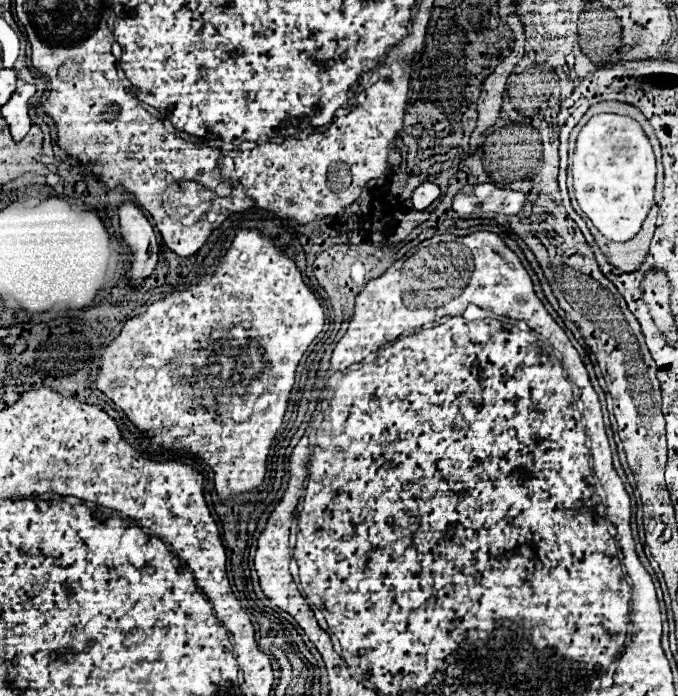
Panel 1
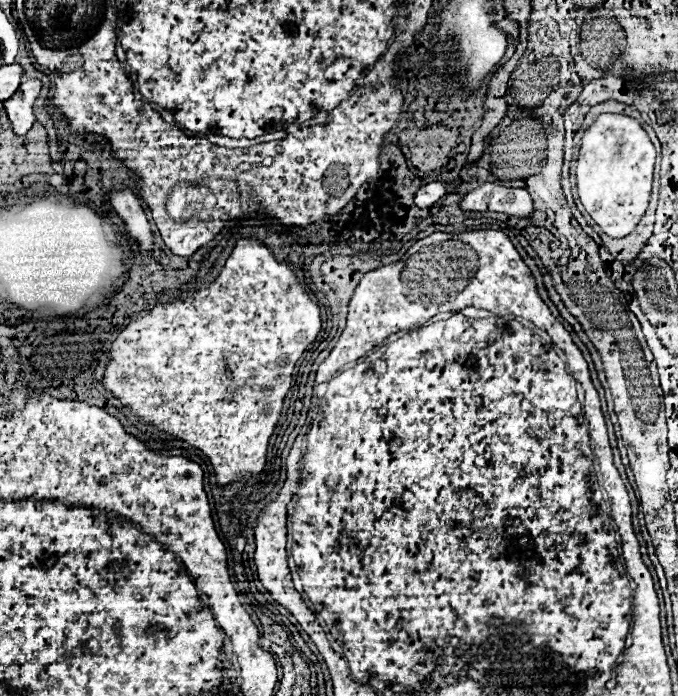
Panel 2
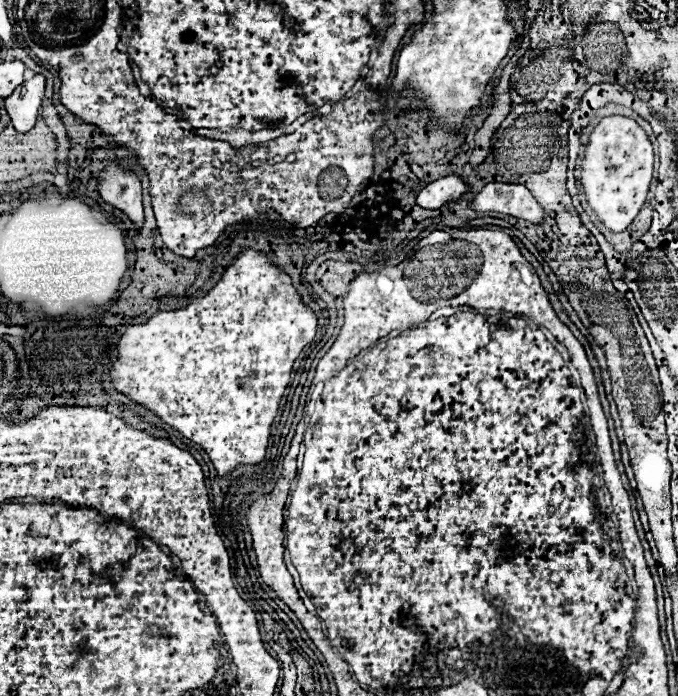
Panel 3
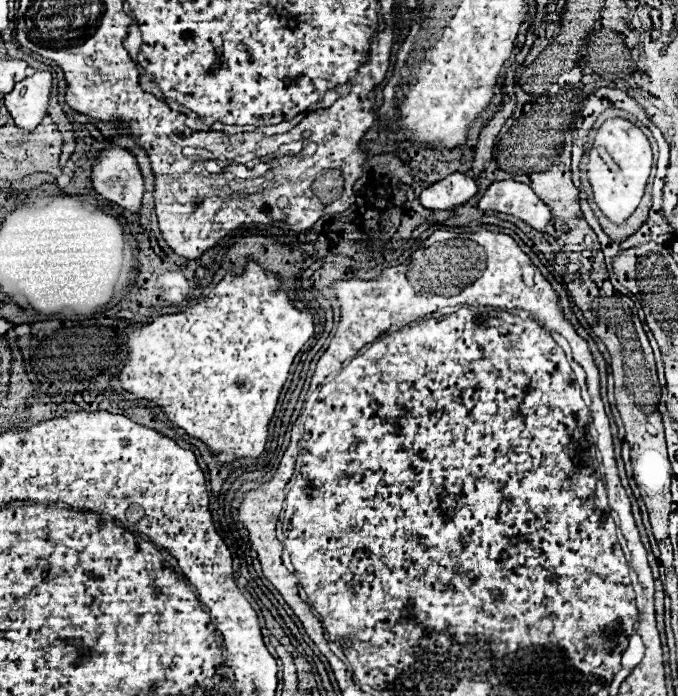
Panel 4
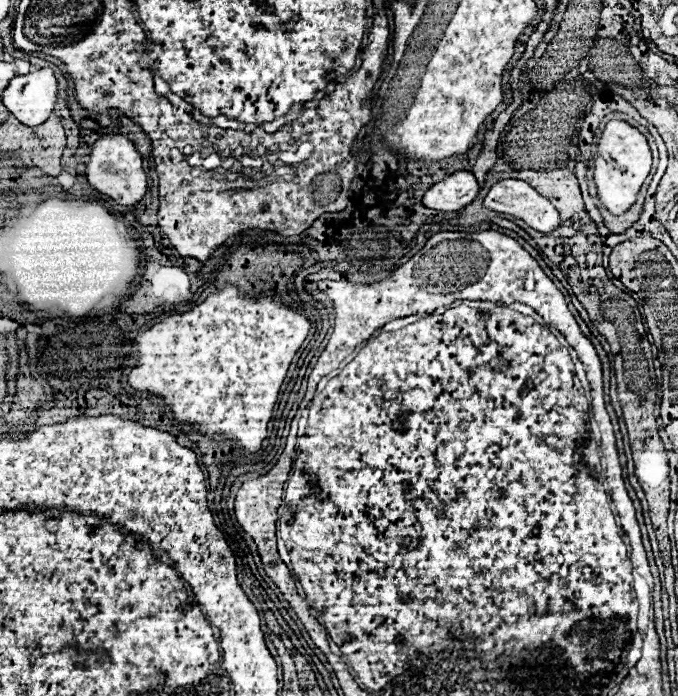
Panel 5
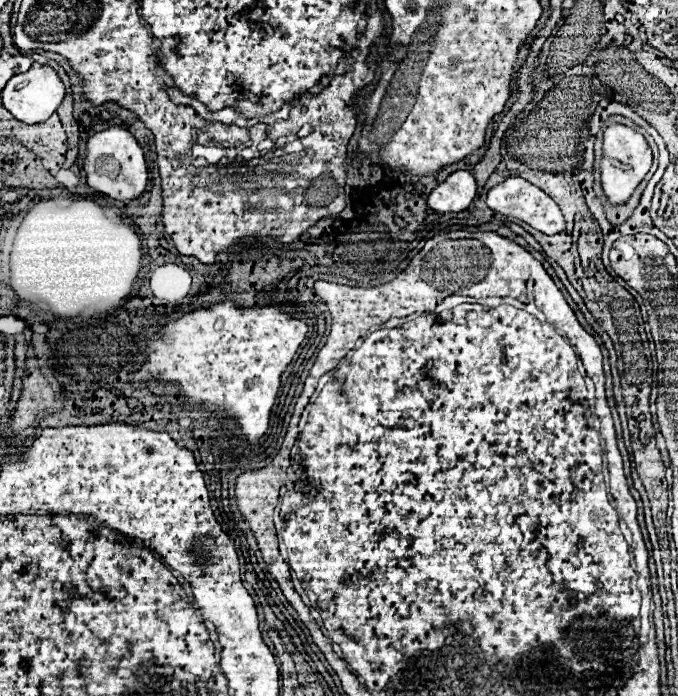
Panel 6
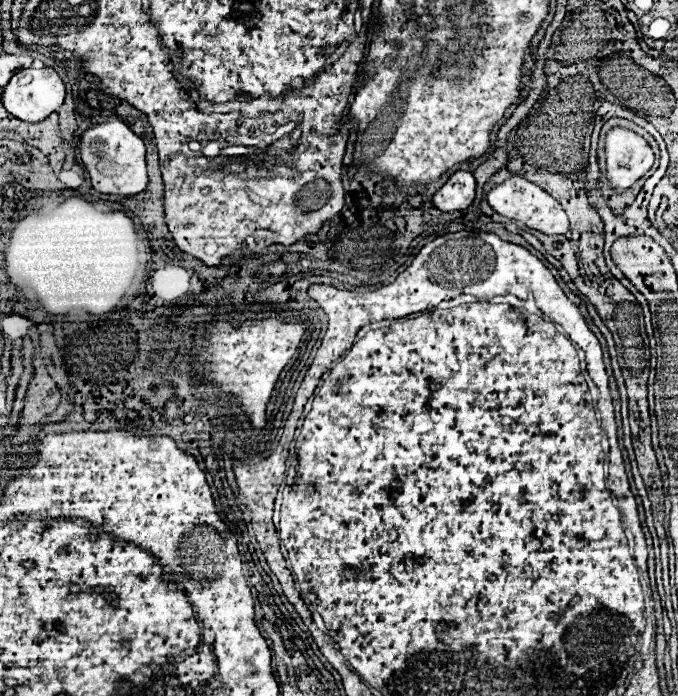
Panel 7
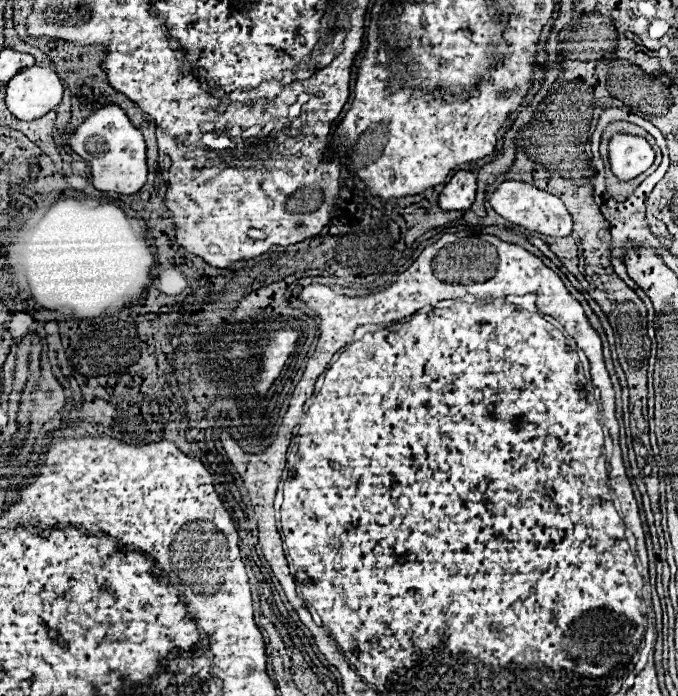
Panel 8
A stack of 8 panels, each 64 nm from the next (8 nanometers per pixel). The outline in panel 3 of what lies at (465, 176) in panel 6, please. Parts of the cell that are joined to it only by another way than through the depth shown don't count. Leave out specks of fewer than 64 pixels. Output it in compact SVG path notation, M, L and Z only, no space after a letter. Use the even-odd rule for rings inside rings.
M446 176L440 178L432 184L428 184L416 198L418 206L426 208L426 210L436 210L442 208L444 204L448 204L450 200L460 200L464 194L470 192L470 184L464 182L462 176Z

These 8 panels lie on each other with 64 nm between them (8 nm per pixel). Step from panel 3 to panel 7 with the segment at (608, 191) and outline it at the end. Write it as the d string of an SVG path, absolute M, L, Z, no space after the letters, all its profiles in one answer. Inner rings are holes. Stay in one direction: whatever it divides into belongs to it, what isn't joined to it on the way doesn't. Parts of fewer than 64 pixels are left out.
M612 128L606 134L606 170L612 188L630 188L652 164L654 152L642 136L626 128Z

